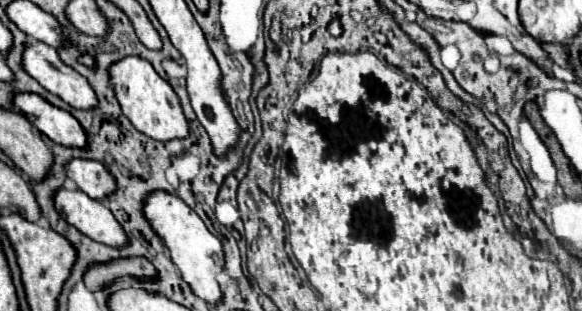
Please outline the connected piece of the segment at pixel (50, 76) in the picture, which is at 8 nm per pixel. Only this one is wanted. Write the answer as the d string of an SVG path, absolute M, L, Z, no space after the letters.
M43 42L37 44L29 44L27 50L23 52L23 66L25 70L41 84L45 86L45 90L49 90L51 94L57 94L61 100L65 100L69 106L77 108L77 110L89 110L97 106L97 94L91 88L91 84L87 82L85 76L81 76L77 70L73 70L71 66L67 66L61 58L59 52L53 50L51 46L45 46Z

